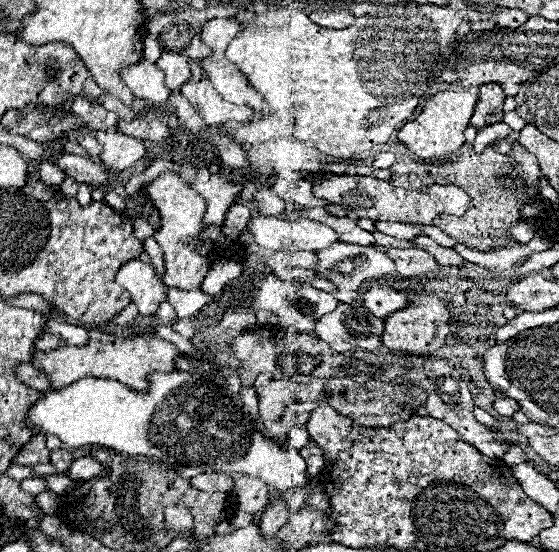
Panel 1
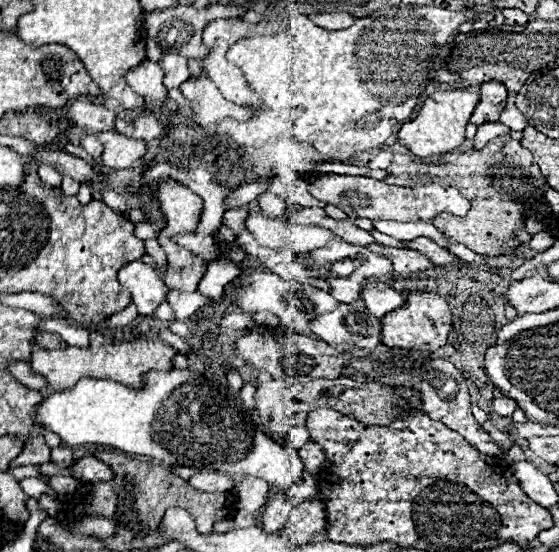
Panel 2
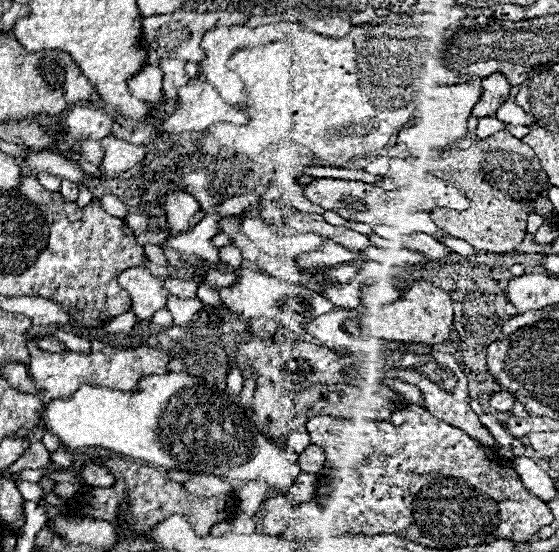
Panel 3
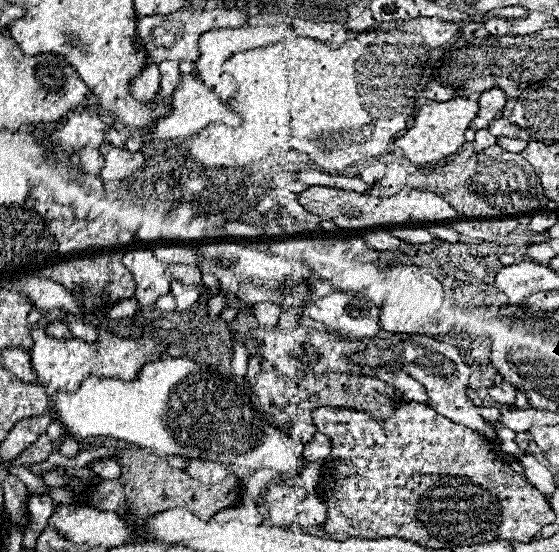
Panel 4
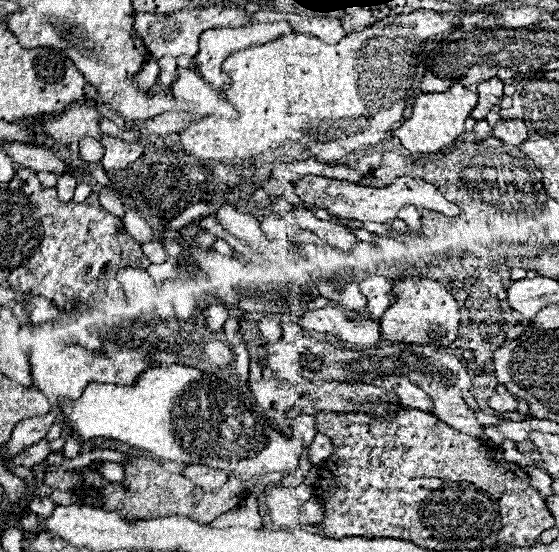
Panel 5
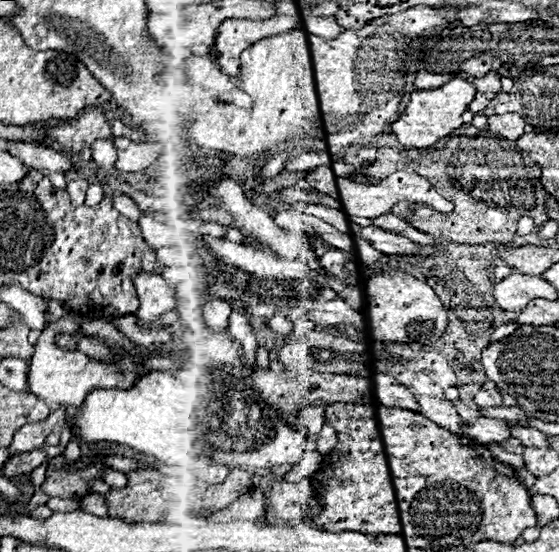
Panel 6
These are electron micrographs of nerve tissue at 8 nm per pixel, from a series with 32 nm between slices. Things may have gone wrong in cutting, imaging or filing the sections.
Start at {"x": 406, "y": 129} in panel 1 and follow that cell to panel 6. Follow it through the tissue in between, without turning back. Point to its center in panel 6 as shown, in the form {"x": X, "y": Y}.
{"x": 432, "y": 115}

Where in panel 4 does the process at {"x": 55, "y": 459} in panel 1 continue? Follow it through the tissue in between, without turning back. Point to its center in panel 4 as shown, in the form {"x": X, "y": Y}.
{"x": 70, "y": 448}

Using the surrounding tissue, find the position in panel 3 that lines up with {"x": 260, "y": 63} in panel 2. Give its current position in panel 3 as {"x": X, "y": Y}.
{"x": 259, "y": 68}

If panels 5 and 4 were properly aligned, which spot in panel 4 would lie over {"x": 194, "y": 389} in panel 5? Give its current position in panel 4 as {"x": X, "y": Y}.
{"x": 193, "y": 381}

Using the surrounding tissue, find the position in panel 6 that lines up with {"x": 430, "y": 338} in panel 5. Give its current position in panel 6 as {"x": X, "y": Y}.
{"x": 413, "y": 336}

